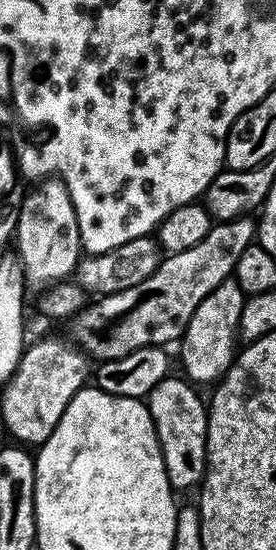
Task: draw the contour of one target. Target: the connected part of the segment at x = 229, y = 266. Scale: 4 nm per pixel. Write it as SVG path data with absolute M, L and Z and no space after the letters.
M253 217L233 218L227 222L211 225L208 236L200 240L200 244L192 244L192 248L184 248L184 252L167 253L154 272L143 283L124 291L110 295L101 295L91 301L82 311L69 319L69 337L73 339L79 350L85 352L91 359L107 362L116 360L120 356L128 356L128 352L136 352L141 346L165 347L166 342L177 343L183 337L186 325L192 319L200 302L214 288L217 288L231 277L238 263L240 255L255 245L256 222Z

